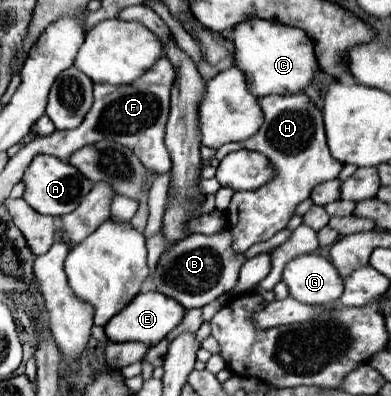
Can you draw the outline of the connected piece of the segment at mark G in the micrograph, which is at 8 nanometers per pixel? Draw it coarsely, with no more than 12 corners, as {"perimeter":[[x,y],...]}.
{"perimeter":[[318,254],[288,262],[282,282],[294,300],[334,304],[344,282]]}

